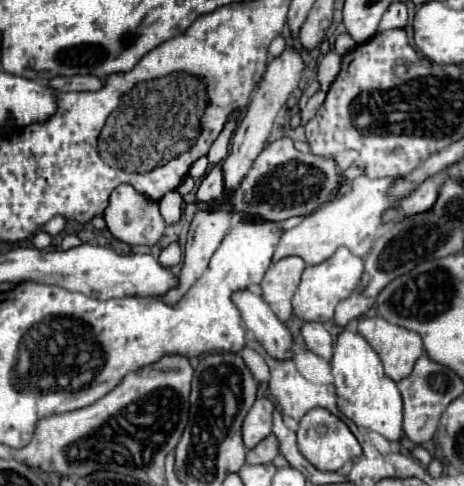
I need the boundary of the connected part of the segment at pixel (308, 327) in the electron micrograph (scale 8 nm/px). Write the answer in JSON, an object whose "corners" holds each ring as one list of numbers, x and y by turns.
{"corners":[[304,322,300,334,302,334,306,346,312,352,316,352,318,356,330,360,330,356,332,356,332,338,320,322]]}

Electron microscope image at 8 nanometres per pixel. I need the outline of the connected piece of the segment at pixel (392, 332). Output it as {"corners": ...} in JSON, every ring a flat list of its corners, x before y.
{"corners":[[382,316,360,318,358,334,362,334,376,350,384,364,384,372,394,382,410,376,418,356,424,352,422,338,416,332,390,324]]}

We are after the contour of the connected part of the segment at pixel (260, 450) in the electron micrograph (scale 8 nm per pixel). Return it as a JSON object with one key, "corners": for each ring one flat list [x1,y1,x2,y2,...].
{"corners":[[270,434,266,440,262,440,254,450,248,450,246,462,248,464,270,464,280,454,280,444,274,434]]}

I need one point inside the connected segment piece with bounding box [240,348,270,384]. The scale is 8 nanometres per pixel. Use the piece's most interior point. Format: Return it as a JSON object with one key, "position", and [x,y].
{"position":[254,361]}

